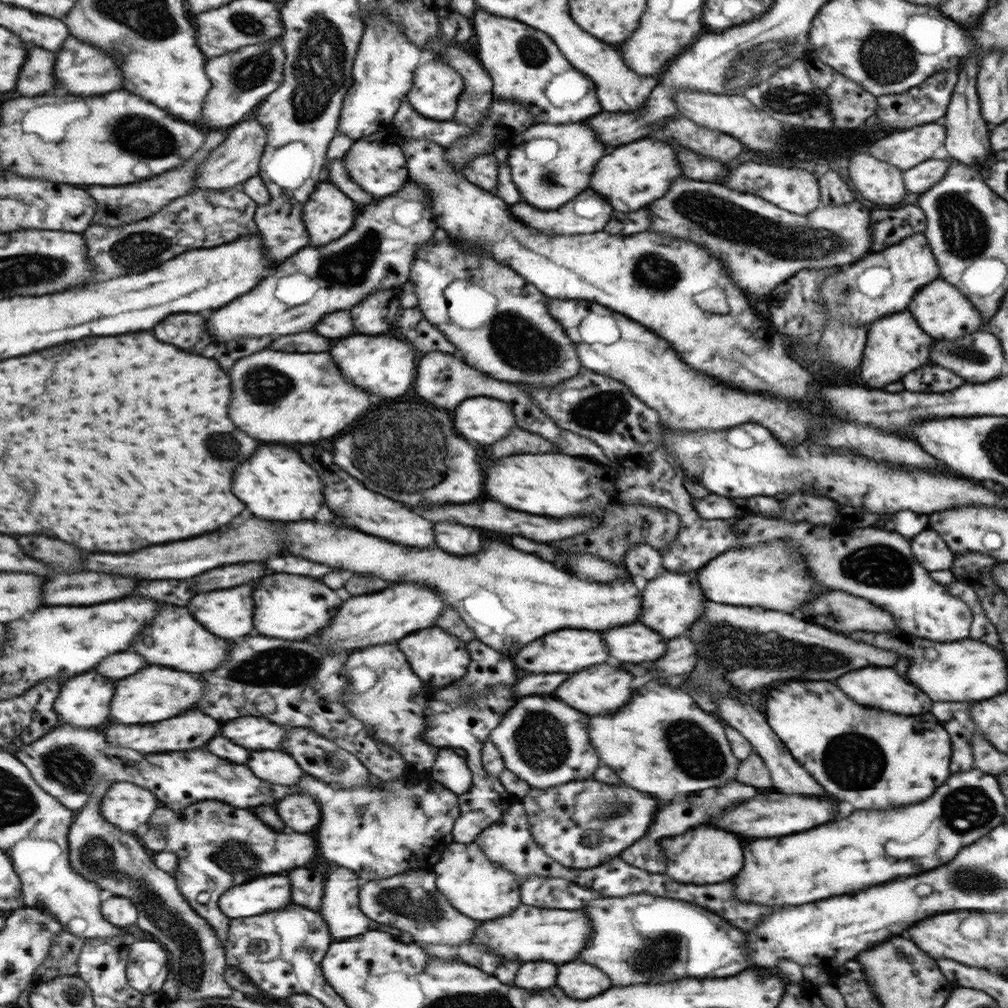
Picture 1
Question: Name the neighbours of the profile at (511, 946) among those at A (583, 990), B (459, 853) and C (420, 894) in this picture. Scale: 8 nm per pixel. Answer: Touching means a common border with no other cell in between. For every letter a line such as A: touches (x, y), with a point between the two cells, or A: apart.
A: touches (566, 962)
B: touches (503, 915)
C: touches (475, 930)

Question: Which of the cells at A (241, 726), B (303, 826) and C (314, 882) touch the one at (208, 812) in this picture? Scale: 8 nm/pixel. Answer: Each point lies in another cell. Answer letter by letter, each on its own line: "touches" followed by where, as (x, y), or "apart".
A: apart
B: touches (300, 832)
C: touches (294, 868)

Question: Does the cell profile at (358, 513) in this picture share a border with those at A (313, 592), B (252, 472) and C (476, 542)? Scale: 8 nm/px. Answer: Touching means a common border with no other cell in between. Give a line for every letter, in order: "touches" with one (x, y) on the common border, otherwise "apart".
A: apart
B: touches (315, 470)
C: touches (434, 534)

